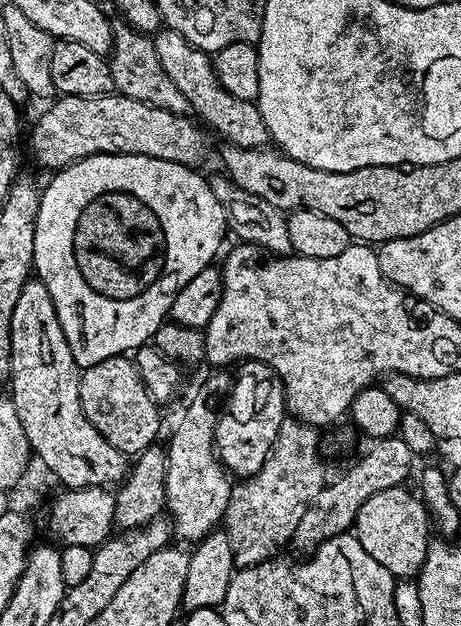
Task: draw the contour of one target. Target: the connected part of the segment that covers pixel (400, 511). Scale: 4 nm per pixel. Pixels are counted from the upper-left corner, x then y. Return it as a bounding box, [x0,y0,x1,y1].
[353,486,431,580]

